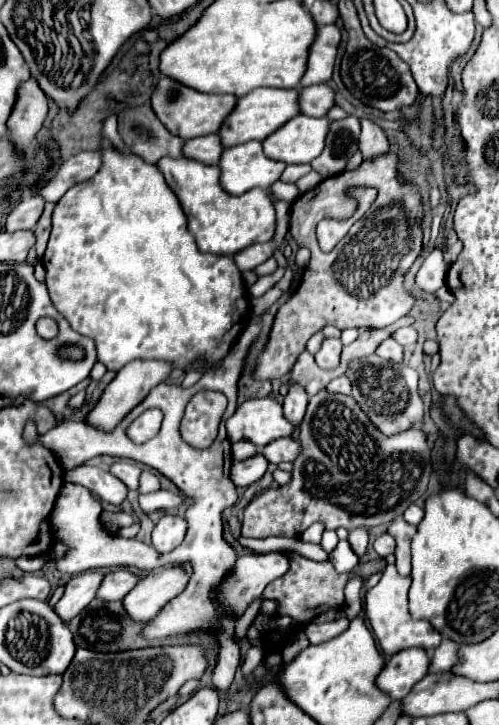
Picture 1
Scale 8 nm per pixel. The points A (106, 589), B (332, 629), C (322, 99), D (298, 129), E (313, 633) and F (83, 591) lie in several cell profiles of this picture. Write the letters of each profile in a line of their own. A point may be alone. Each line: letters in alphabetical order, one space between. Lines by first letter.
A
B E
C
D
F

